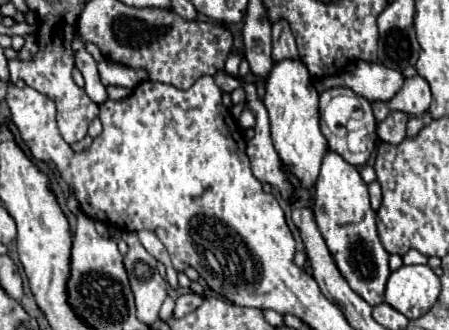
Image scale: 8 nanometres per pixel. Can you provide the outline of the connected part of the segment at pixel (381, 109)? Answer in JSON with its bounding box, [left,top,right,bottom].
[372,75,430,123]

